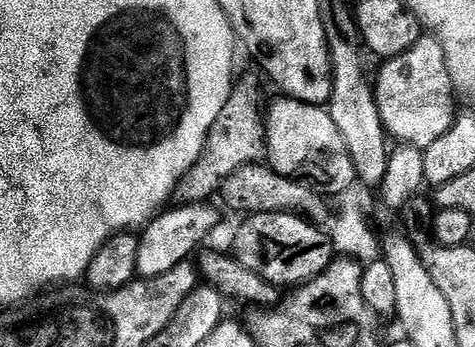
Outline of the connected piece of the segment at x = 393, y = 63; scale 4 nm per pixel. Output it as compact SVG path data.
M424 35L416 47L390 61L382 61L380 67L378 81L376 77L376 96L387 134L395 142L415 145L425 151L452 128L456 116L456 94L448 75L444 47L440 47L433 35Z

